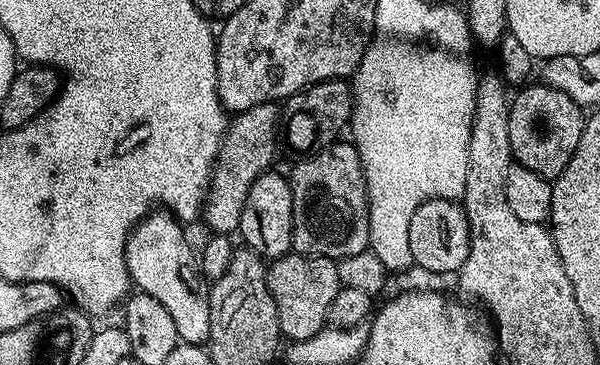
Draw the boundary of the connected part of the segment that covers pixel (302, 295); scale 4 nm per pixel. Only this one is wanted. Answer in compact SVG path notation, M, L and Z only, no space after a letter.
M291 251L277 260L269 261L266 270L266 285L276 302L276 314L280 314L280 330L287 341L307 340L328 324L328 306L332 306L332 298L336 298L338 289L343 287L338 277L338 265L323 256L302 256Z

